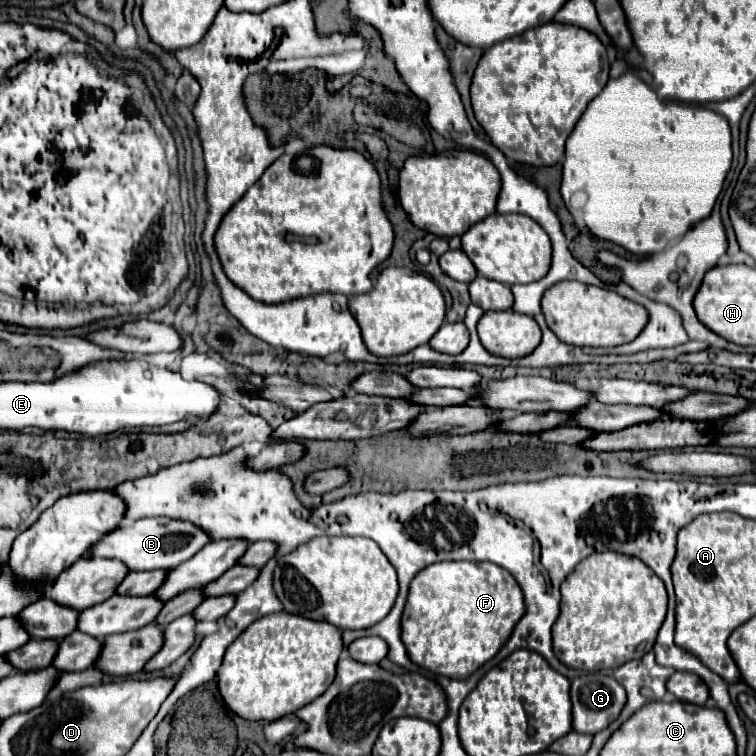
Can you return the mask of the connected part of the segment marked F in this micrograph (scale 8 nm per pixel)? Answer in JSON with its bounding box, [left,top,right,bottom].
[401,561,525,679]

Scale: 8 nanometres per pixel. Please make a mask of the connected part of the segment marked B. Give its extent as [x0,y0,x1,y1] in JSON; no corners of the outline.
[87,517,209,571]

